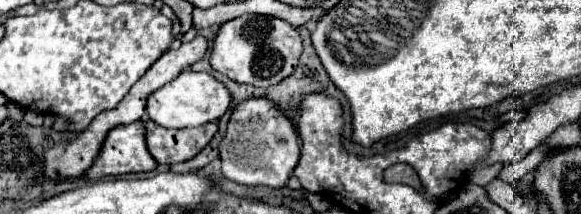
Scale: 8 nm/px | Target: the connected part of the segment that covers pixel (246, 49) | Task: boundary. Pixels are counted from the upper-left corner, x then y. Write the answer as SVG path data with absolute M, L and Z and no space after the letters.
M240 16L222 24L212 44L210 64L234 82L268 88L286 80L298 68L300 54L302 38L288 22L270 16Z

